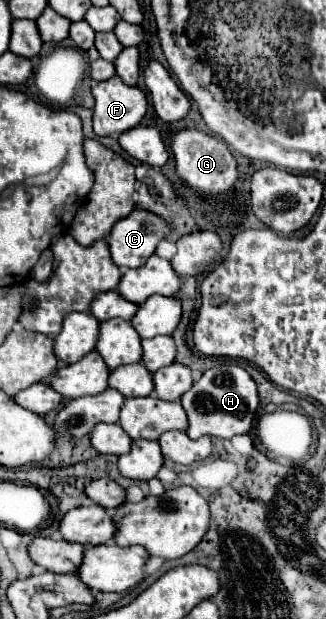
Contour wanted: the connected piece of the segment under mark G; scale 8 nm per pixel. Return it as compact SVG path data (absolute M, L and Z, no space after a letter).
M183 129L177 131L171 139L171 153L175 157L175 171L183 185L191 187L201 197L217 197L233 189L237 181L237 161L233 153L229 151L227 143L195 131L195 129Z

